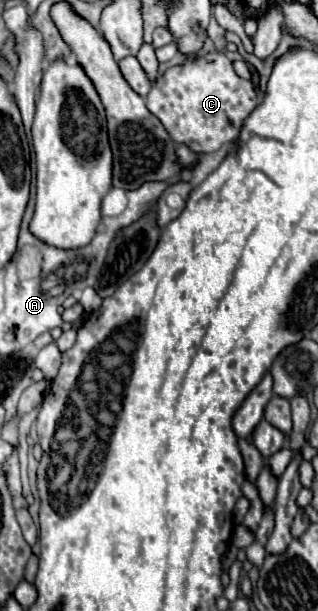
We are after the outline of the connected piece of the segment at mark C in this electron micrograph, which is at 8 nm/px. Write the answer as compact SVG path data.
M208 52L196 62L184 62L166 70L146 96L146 106L164 124L174 142L188 144L202 154L202 162L191 180L197 186L220 165L226 150L233 146L246 118L256 108L256 92L250 80L234 72L232 62L222 52Z

